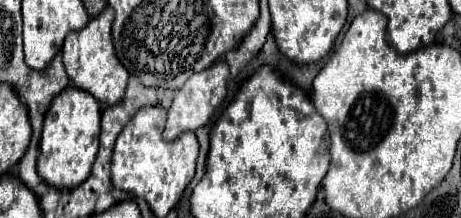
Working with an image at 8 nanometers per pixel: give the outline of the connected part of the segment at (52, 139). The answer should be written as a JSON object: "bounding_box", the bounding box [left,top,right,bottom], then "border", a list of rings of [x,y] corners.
{"bounding_box":[37,86,101,190],"border":[[[67,86],[61,94],[55,96],[51,108],[45,114],[37,156],[37,174],[45,184],[61,190],[75,188],[87,180],[99,150],[99,118],[101,106],[89,92]]]}

